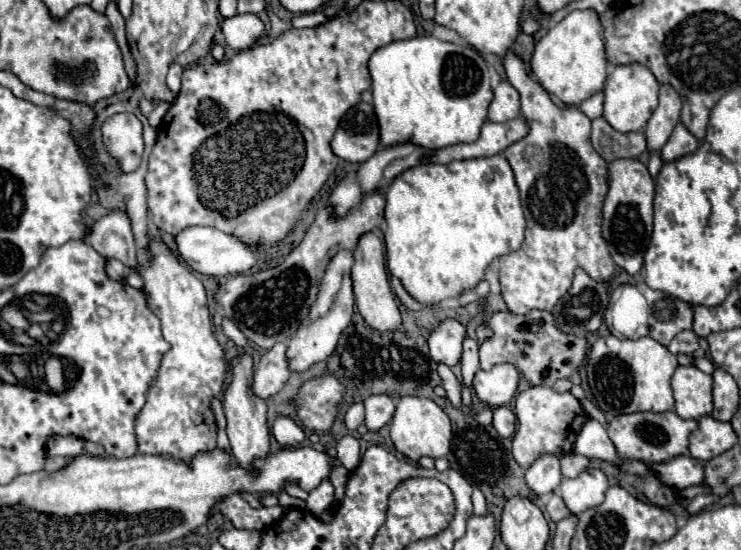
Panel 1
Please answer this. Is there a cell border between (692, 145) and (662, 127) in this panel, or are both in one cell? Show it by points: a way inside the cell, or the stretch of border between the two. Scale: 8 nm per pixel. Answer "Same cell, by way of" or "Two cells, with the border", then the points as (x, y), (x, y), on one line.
Two cells, with the border (660, 153), (661, 148), (671, 137), (675, 126), (680, 123)

